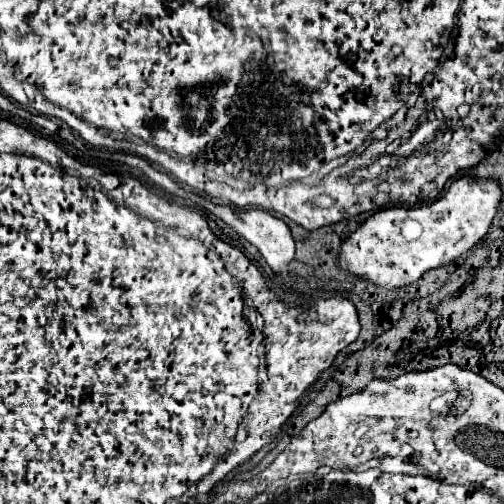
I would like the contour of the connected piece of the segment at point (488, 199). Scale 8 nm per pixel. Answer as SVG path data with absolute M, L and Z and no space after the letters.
M461 177L453 181L441 199L425 207L383 209L371 215L347 241L343 241L339 267L385 289L405 287L417 281L425 271L447 265L469 251L487 233L499 201L501 187L497 181Z

